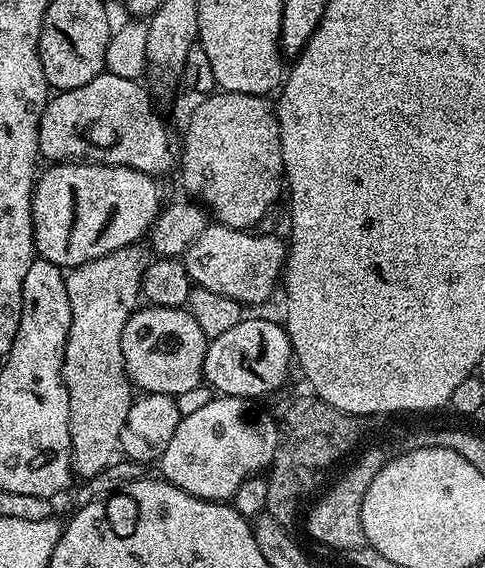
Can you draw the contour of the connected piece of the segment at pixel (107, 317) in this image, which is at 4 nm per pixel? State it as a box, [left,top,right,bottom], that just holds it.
[65,243,149,477]

